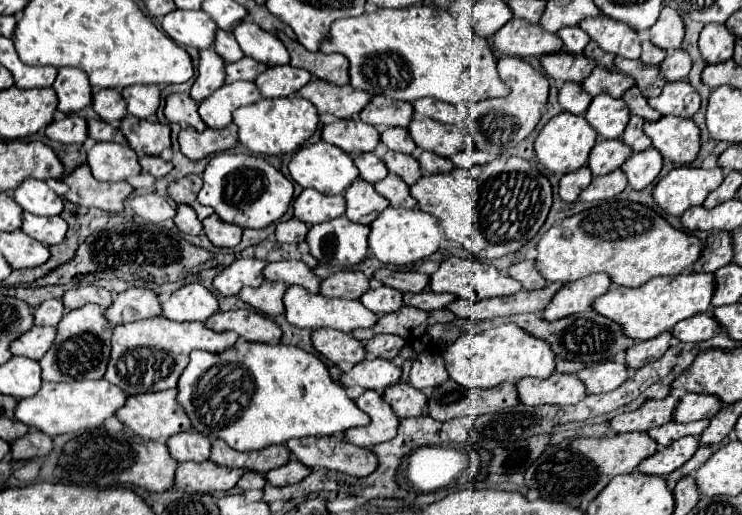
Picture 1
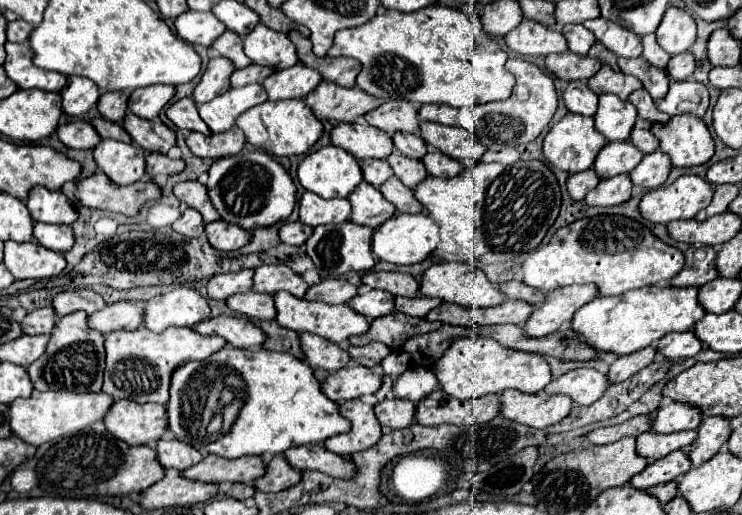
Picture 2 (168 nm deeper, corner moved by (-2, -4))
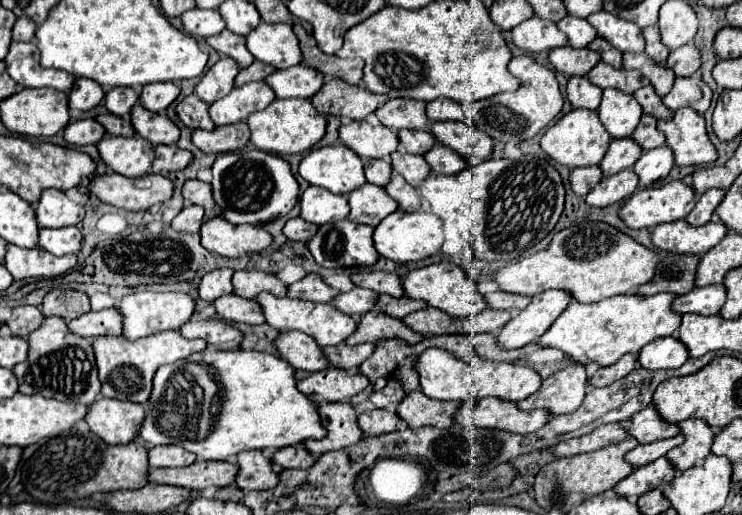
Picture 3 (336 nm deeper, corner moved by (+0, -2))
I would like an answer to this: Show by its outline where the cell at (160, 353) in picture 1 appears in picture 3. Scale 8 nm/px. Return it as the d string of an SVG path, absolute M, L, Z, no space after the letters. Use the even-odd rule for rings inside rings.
M161 331L161 333L141 337L135 341L129 341L123 335L95 337L93 349L95 349L95 359L97 359L99 379L103 385L101 393L103 393L103 397L109 397L109 399L147 403L147 399L153 391L153 377L161 365L175 363L193 353L205 351L205 347L207 347L205 339L185 339L179 331Z

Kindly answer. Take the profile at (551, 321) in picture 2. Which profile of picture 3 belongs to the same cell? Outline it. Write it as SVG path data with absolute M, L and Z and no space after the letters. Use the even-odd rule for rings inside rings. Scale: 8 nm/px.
M549 289L533 297L533 301L499 331L499 345L505 349L519 349L527 343L535 343L571 301L573 297L561 289Z

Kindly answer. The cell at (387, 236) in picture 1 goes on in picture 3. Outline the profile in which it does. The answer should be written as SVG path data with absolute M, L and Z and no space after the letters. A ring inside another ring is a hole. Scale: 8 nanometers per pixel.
M397 209L395 213L387 215L383 223L379 223L375 227L375 249L381 257L391 259L395 263L411 263L411 261L421 261L425 257L435 255L441 245L443 245L443 221L433 215L433 213L425 213L425 211L417 211L417 213L407 213Z

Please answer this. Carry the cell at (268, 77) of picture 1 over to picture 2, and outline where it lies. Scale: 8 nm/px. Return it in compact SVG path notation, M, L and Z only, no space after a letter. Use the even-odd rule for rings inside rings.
M297 63L289 69L271 73L263 81L263 87L265 87L271 101L303 99L319 85L319 81L321 81L321 75L317 69L311 69L311 67L305 67L303 63Z

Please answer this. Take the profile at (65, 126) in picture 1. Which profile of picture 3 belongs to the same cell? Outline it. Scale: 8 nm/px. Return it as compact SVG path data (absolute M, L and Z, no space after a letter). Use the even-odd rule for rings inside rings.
M83 119L69 123L63 131L63 139L69 145L95 145L105 135L105 129L95 119Z

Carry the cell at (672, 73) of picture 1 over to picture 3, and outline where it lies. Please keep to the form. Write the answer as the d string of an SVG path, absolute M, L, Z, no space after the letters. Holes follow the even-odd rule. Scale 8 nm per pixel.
M693 43L683 45L683 47L673 49L669 53L667 65L673 69L675 75L689 77L689 75L693 75L699 69L699 65L701 65L701 53L699 53L699 49Z

